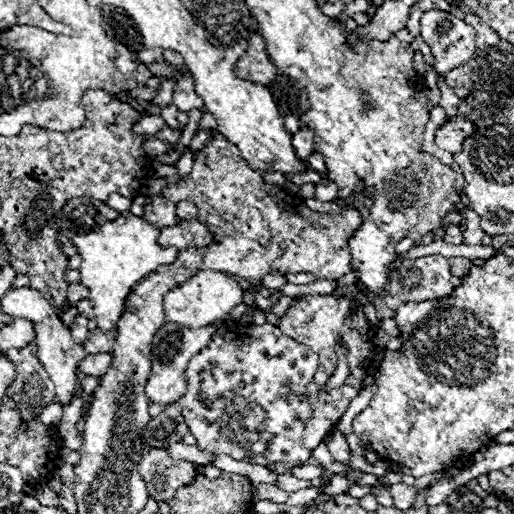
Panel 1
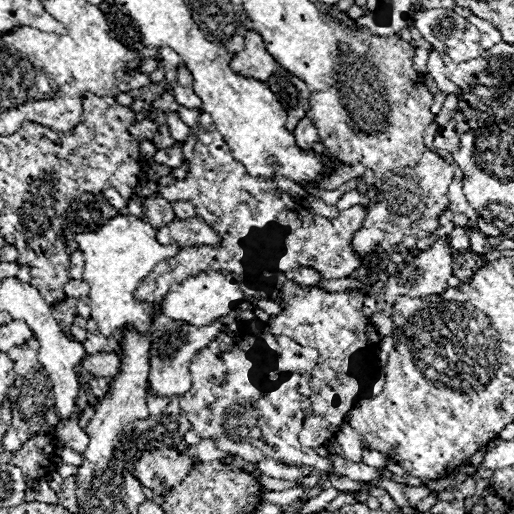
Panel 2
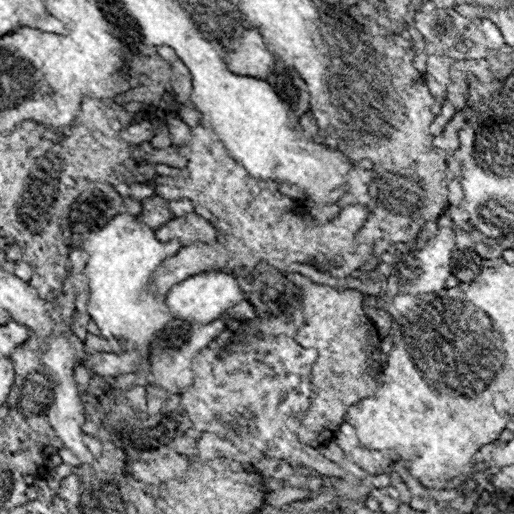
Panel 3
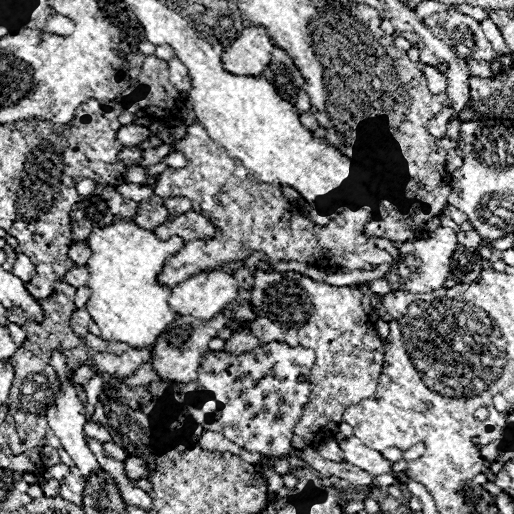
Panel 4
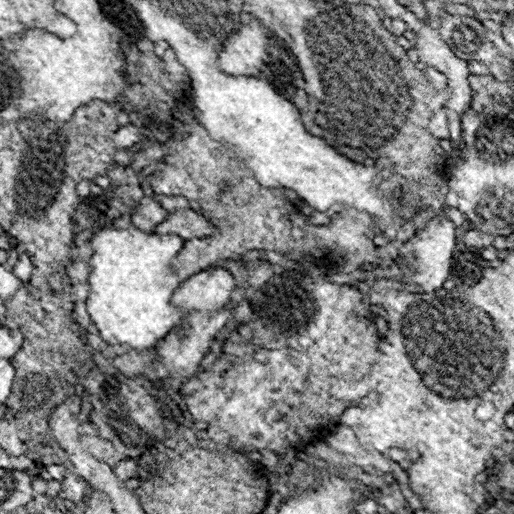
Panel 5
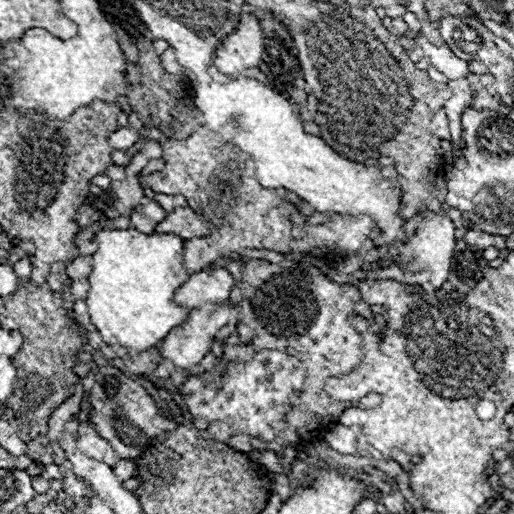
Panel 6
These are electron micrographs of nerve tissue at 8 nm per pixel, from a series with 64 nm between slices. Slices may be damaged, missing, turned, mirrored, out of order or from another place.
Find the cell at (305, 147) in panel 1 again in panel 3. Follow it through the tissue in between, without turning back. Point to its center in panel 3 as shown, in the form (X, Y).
(309, 125)

